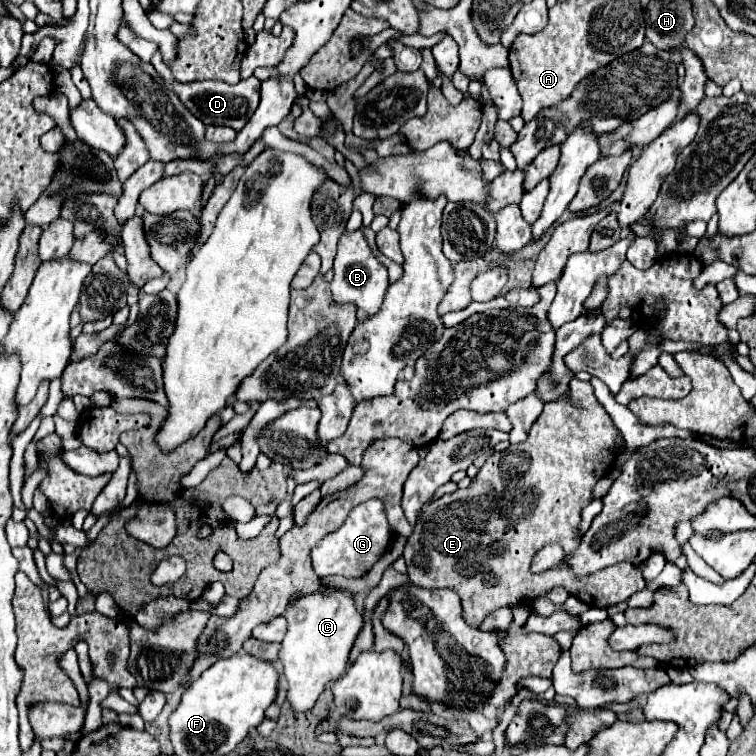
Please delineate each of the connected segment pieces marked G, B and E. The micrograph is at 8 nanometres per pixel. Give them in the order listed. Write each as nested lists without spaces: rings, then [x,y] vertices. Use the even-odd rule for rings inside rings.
[[[370,499],[352,509],[346,523],[326,535],[312,551],[312,565],[318,575],[344,575],[344,577],[364,577],[372,565],[386,553],[388,545],[392,543],[392,533],[388,529],[388,519],[382,509],[380,499]]]
[[[360,229],[354,231],[354,233],[344,233],[344,235],[340,237],[338,253],[336,253],[336,259],[334,259],[332,295],[334,295],[336,301],[340,301],[340,303],[356,303],[356,307],[358,307],[362,313],[372,315],[372,313],[376,313],[378,307],[382,305],[382,301],[384,301],[384,293],[386,293],[388,285],[390,285],[390,283],[388,283],[388,271],[386,271],[386,267],[384,267],[382,263],[378,263],[378,261],[372,257],[368,245],[366,245],[362,239],[356,239],[356,233],[360,233]]]
[[[572,379],[570,401],[548,403],[542,409],[542,415],[534,421],[530,437],[524,443],[512,445],[502,453],[490,455],[466,489],[458,489],[450,495],[444,495],[442,499],[426,507],[424,517],[418,519],[404,547],[404,559],[410,581],[424,589],[448,587],[456,591],[462,599],[462,611],[470,627],[478,627],[482,619],[498,607],[518,605],[526,593],[534,597],[546,597],[546,593],[554,587],[564,587],[568,593],[592,607],[609,607],[642,591],[642,573],[630,563],[610,565],[584,579],[576,579],[566,567],[558,567],[540,575],[530,573],[530,561],[534,553],[546,543],[556,541],[564,547],[566,553],[572,553],[578,547],[580,537],[576,535],[576,527],[580,525],[580,511],[590,503],[596,481],[612,467],[616,435],[618,429],[612,423],[610,415],[604,411],[604,407],[596,401],[592,385],[588,381]],[[488,549],[490,555],[480,557],[480,553]]]

